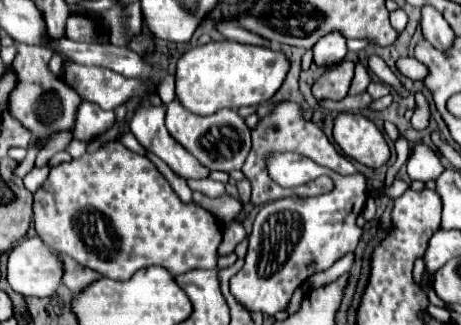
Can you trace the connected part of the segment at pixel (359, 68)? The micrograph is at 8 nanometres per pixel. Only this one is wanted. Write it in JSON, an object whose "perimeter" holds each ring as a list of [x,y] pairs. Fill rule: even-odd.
{"perimeter":[[[361,63],[355,65],[355,77],[353,77],[353,83],[351,83],[351,95],[357,95],[357,93],[363,93],[367,89],[367,85],[371,83],[371,75],[369,75],[369,69]]]}

